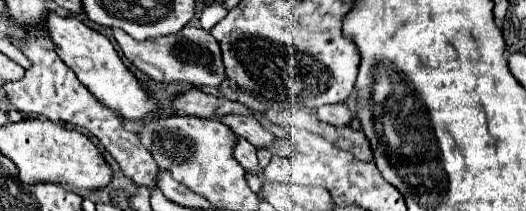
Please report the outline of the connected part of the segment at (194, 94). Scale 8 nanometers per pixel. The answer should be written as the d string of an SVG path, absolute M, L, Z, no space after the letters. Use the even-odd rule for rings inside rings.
M189 89L187 93L181 93L177 97L173 97L171 107L179 113L187 113L187 115L197 115L197 117L207 117L207 119L215 119L219 113L243 113L243 115L253 115L253 111L245 105L241 105L239 101L231 101L231 99L217 99L213 95L205 95L197 89Z

